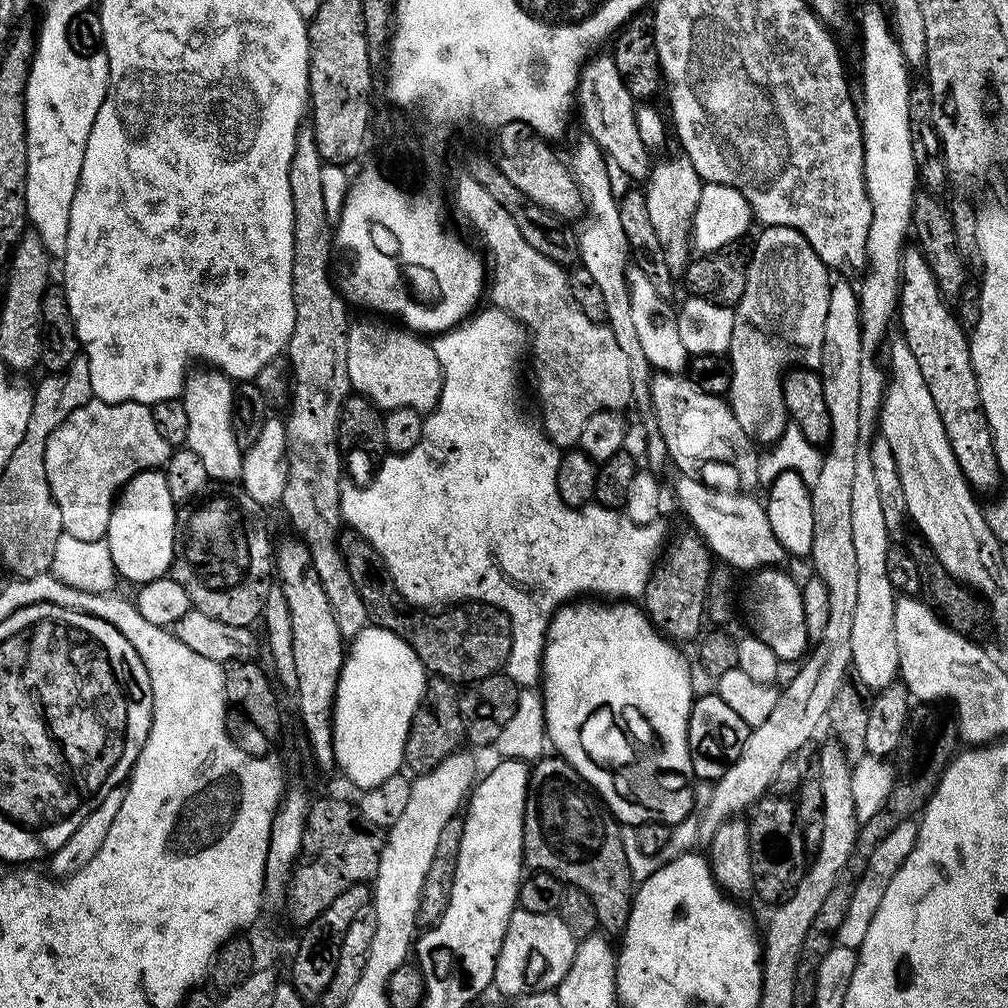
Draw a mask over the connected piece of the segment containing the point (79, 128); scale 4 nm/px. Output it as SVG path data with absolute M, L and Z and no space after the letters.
M38 28L36 40L36 54L32 58L32 66L28 70L28 85L24 91L24 113L26 114L26 142L28 143L28 181L26 182L26 206L32 204L32 210L28 213L28 220L36 226L35 231L45 246L48 247L49 257L62 258L66 254L66 234L70 226L70 202L74 202L74 190L80 181L82 174L82 158L86 154L86 142L90 138L90 126L94 126L94 118L104 101L104 95L108 92L108 55L103 50L92 56L81 56L79 52L70 50L48 49L48 28Z

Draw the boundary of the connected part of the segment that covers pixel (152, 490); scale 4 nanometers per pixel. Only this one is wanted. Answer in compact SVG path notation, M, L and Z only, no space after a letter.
M163 471L139 472L125 484L112 506L108 523L108 549L121 581L143 586L167 577L172 564L172 523L176 520L172 491Z

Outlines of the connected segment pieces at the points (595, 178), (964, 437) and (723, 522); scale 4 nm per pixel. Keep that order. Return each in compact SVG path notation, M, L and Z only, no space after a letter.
M590 135L577 138L574 150L568 157L572 176L580 187L581 195L586 203L586 210L581 228L577 229L579 263L593 275L601 293L605 298L607 324L618 341L618 346L630 363L630 384L633 407L642 414L649 415L652 409L650 381L652 367L639 345L638 330L631 319L631 305L627 272L630 267L631 248L622 228L621 214L617 197L613 196L614 185L609 178L608 163L596 142Z
M912 246L902 256L902 283L898 301L898 324L910 353L918 360L922 377L929 387L950 446L968 485L977 493L992 492L1002 483L998 458L992 441L992 431L980 401L978 382L968 349L969 337L940 295L934 274L919 247Z
M684 474L676 484L676 492L680 495L680 508L684 516L689 520L691 527L704 539L708 549L712 551L717 561L725 560L736 568L752 568L759 570L769 566L783 565L786 553L774 538L774 530L770 528L768 509L763 503L755 500L752 494L734 492L715 492L707 488L705 481L698 478L692 484L696 476Z

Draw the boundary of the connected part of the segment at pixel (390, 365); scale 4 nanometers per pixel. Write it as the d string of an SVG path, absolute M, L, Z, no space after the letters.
M353 319L348 325L346 370L353 393L365 396L381 410L413 408L427 414L440 400L444 386L444 370L440 367L431 343L403 327L379 324L379 319Z

